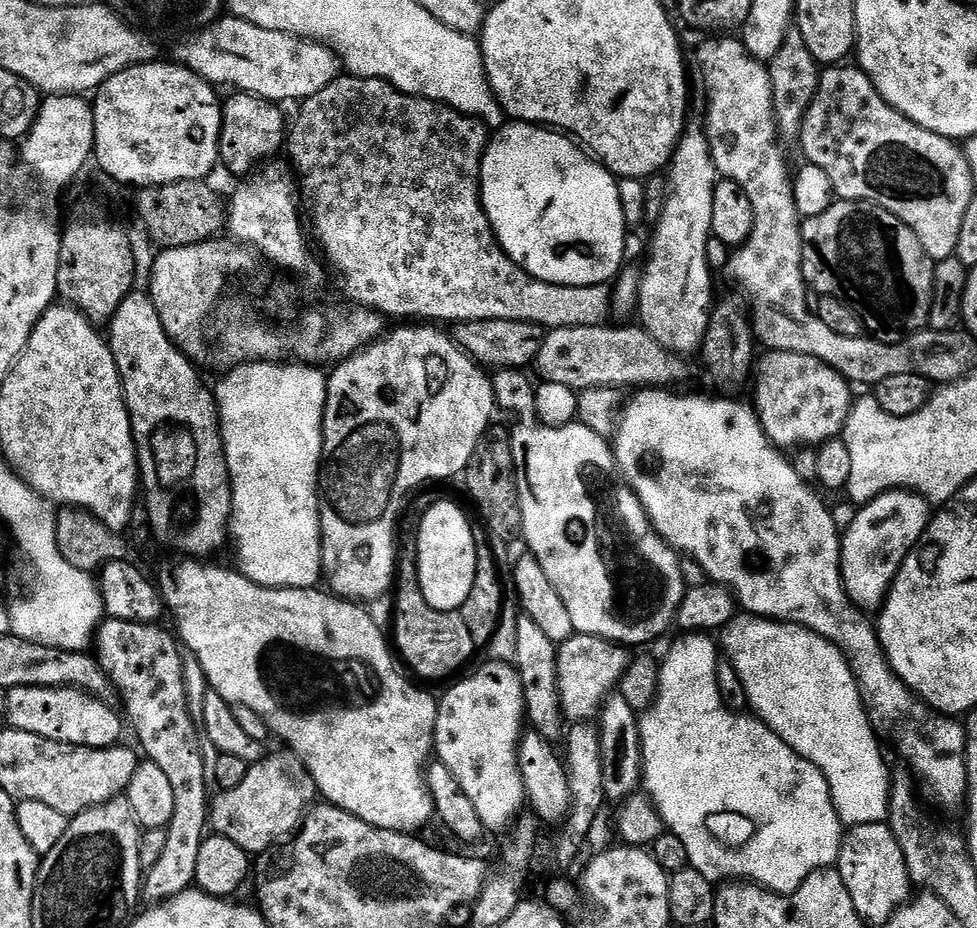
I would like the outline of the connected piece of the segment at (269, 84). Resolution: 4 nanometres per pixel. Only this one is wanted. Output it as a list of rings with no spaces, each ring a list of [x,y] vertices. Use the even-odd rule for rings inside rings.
[[[231,14],[225,15],[226,18],[217,19],[211,26],[205,27],[203,30],[196,30],[189,40],[184,40],[176,48],[176,56],[174,56],[175,63],[188,68],[194,74],[198,74],[203,80],[208,81],[213,86],[221,86],[225,84],[226,87],[232,88],[228,90],[235,90],[240,94],[247,94],[250,96],[259,96],[261,100],[270,100],[273,102],[281,102],[280,100],[296,100],[295,102],[303,102],[309,100],[314,94],[318,94],[318,90],[326,90],[326,86],[330,86],[330,82],[334,82],[342,75],[342,61],[333,48],[329,48],[327,44],[320,43],[319,40],[307,40],[305,36],[295,36],[289,32],[282,30],[262,30],[262,26],[254,26],[254,22],[249,20],[242,20],[239,16]]]

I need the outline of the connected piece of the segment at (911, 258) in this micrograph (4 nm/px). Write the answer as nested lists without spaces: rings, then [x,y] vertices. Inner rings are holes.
[[[837,199],[830,206],[830,210],[826,210],[826,214],[807,217],[803,221],[800,233],[802,234],[802,274],[805,284],[813,293],[838,298],[850,305],[858,314],[860,321],[863,322],[865,333],[872,339],[881,340],[884,344],[897,344],[929,327],[928,319],[934,298],[934,261],[924,252],[922,242],[916,237],[914,230],[910,230],[910,226],[906,226],[901,220],[894,218],[894,214],[882,210],[877,204],[866,204],[862,200]]]

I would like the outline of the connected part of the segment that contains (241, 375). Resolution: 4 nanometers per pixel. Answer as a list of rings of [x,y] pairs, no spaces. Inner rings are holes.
[[[240,362],[235,365],[233,372],[228,372],[220,380],[220,385],[215,385],[214,395],[216,398],[216,411],[220,414],[220,437],[224,443],[224,453],[226,454],[226,466],[232,479],[232,522],[230,525],[230,544],[236,547],[236,560],[238,571],[250,582],[261,584],[264,588],[315,588],[322,580],[322,550],[320,549],[320,478],[322,475],[322,461],[324,458],[324,407],[328,397],[328,382],[325,373],[320,373],[316,366],[309,366],[304,362],[296,364],[280,364],[281,362]]]

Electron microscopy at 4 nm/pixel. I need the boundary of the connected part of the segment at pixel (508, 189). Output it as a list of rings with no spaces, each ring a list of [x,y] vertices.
[[[512,122],[509,125],[509,128],[501,127],[499,129],[501,132],[497,136],[495,133],[489,139],[488,149],[484,151],[484,161],[480,167],[480,201],[492,227],[492,233],[496,236],[496,243],[515,264],[522,266],[530,275],[542,282],[550,282],[558,286],[594,286],[595,284],[608,284],[615,281],[626,264],[624,263],[624,227],[626,227],[626,221],[622,214],[620,186],[617,177],[613,176],[599,160],[589,155],[575,139],[569,138],[559,130],[523,122]]]

